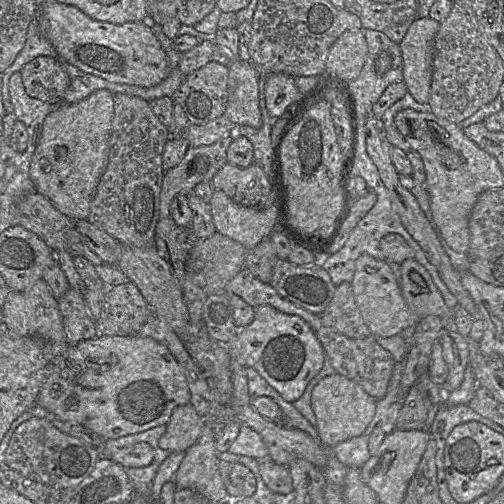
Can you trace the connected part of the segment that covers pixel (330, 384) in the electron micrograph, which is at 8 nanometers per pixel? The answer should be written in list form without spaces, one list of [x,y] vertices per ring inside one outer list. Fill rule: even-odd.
[[[337,373],[323,378],[313,388],[311,406],[315,413],[315,428],[326,447],[364,434],[376,414],[376,401],[359,384]]]

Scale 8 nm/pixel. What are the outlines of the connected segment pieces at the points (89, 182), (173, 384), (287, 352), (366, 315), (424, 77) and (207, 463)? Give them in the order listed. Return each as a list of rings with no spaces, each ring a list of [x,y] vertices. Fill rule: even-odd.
[[[100,89],[77,103],[61,103],[44,121],[30,163],[30,179],[36,192],[48,198],[62,214],[73,221],[87,219],[89,215],[91,201],[108,162],[113,116],[114,94],[107,89]]]
[[[138,334],[97,335],[68,346],[62,355],[56,356],[46,365],[36,401],[37,406],[52,415],[80,424],[104,439],[115,439],[166,425],[176,407],[189,403],[190,392],[184,372],[170,350],[154,339]]]
[[[270,305],[253,308],[253,322],[226,343],[230,355],[233,361],[254,368],[284,400],[293,403],[322,369],[325,350],[309,324],[299,316],[282,313]]]
[[[367,254],[360,255],[356,260],[356,269],[350,284],[360,315],[372,335],[376,337],[395,336],[415,326],[421,319],[406,304],[395,275],[384,260],[375,259]]]
[[[417,18],[399,43],[403,82],[419,104],[426,104],[430,99],[434,37],[439,28],[440,22],[432,18]]]
[[[205,416],[202,419],[203,428],[201,435],[196,443],[185,451],[185,455],[173,478],[173,482],[177,489],[189,488],[211,500],[213,503],[218,503],[228,494],[218,469],[215,438],[209,425],[209,419],[205,419]]]

